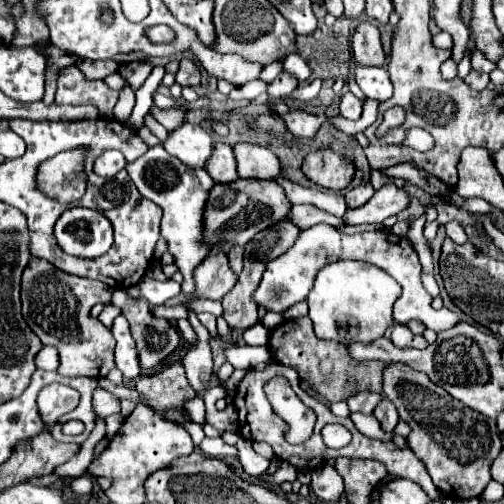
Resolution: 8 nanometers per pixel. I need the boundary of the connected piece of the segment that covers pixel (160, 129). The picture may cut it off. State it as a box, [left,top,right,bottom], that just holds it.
[144,114,168,140]

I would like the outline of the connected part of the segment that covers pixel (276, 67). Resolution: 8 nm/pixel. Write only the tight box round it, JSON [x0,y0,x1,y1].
[259,60,283,82]

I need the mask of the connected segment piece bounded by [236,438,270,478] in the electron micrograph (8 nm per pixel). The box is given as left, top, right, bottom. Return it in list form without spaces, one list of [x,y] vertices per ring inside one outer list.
[[[240,438],[238,444],[236,444],[236,448],[238,448],[238,460],[240,460],[240,464],[242,464],[242,468],[244,468],[244,472],[246,472],[248,476],[258,478],[260,474],[264,474],[264,472],[268,470],[270,460],[258,456],[258,454],[254,452],[254,448],[252,448],[252,442]]]

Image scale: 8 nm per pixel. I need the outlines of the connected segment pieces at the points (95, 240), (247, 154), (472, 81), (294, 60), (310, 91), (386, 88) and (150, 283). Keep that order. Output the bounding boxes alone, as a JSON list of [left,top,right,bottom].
[[54,208,112,258],[232,142,280,178],[464,72,488,90],[284,54,312,81],[288,80,320,102],[354,66,392,102],[138,278,180,306]]

